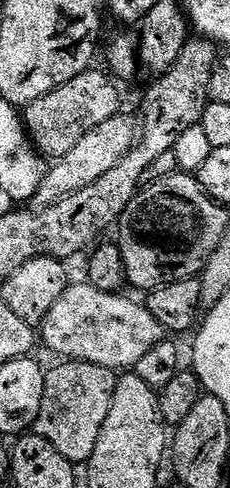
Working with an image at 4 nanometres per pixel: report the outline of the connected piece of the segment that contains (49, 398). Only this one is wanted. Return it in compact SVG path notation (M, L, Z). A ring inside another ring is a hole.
M62 360L57 364L59 366L46 370L44 400L32 430L44 436L60 456L75 464L86 464L92 452L96 452L96 440L100 440L100 428L104 428L104 419L112 408L112 395L116 392L119 375L91 362Z

